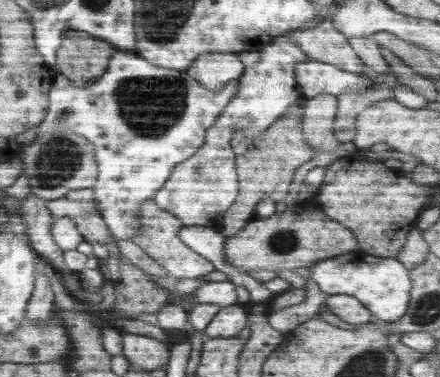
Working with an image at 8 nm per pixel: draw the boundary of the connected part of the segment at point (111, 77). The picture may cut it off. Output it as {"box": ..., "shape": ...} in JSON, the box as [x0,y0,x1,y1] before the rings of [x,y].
{"box":[36,53,240,240],"shape":[[[115,53],[110,58],[106,73],[93,81],[92,85],[76,87],[65,75],[58,73],[49,94],[49,113],[45,121],[38,125],[36,135],[74,132],[94,145],[94,162],[98,164],[98,175],[93,190],[102,220],[116,240],[132,239],[142,229],[142,224],[138,222],[138,210],[142,202],[154,197],[178,163],[187,161],[202,147],[206,132],[238,93],[240,81],[238,77],[224,88],[216,92],[210,91],[186,72],[154,65],[134,53]]]}

